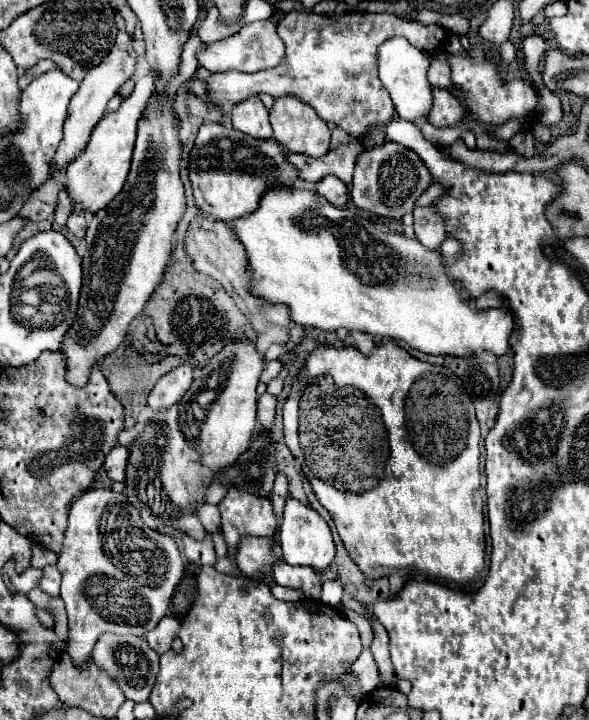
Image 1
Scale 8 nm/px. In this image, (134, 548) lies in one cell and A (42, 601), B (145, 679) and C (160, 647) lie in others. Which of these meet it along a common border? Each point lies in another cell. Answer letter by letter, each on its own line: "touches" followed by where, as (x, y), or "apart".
A: touches (66, 615)
B: touches (115, 634)
C: touches (157, 624)

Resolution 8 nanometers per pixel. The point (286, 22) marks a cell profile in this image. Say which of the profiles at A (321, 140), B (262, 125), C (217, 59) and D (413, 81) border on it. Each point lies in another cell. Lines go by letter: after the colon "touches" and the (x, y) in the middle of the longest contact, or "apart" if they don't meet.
A: touches (306, 104)
B: touches (244, 100)
C: touches (264, 68)
D: touches (377, 65)

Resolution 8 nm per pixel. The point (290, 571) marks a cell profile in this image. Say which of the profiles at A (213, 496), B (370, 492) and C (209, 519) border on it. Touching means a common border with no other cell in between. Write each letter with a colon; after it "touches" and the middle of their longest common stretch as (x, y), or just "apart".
A: apart
B: apart
C: apart

